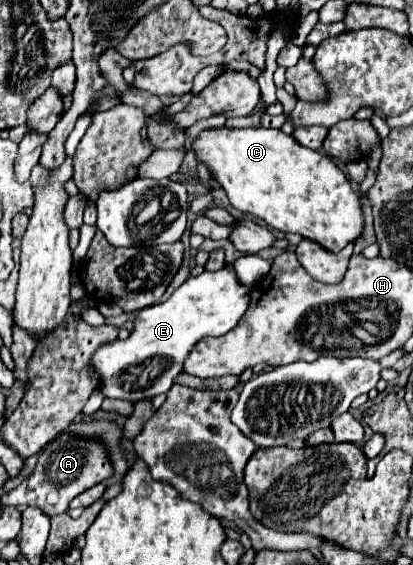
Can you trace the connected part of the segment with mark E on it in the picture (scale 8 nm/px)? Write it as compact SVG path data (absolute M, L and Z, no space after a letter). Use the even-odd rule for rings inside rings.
M224 267L220 271L202 271L196 277L188 277L170 299L156 303L148 309L142 309L138 317L134 319L134 333L126 341L114 341L108 345L102 345L94 353L94 367L102 373L102 393L106 397L116 399L152 399L158 393L166 393L174 377L182 371L184 357L188 357L190 349L202 339L202 337L220 337L232 331L242 315L246 313L250 305L250 293L248 289L238 281L234 267ZM146 359L160 359L164 367L158 371L158 375L152 379L150 387L146 389L124 389L120 377L136 365L142 365Z

